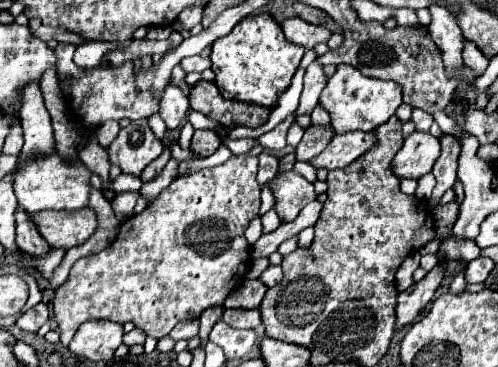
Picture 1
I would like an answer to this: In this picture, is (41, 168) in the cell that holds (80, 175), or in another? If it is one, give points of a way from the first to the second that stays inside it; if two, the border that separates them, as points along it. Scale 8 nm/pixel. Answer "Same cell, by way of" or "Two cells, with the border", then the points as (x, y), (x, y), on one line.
Same cell, by way of (61, 172)

